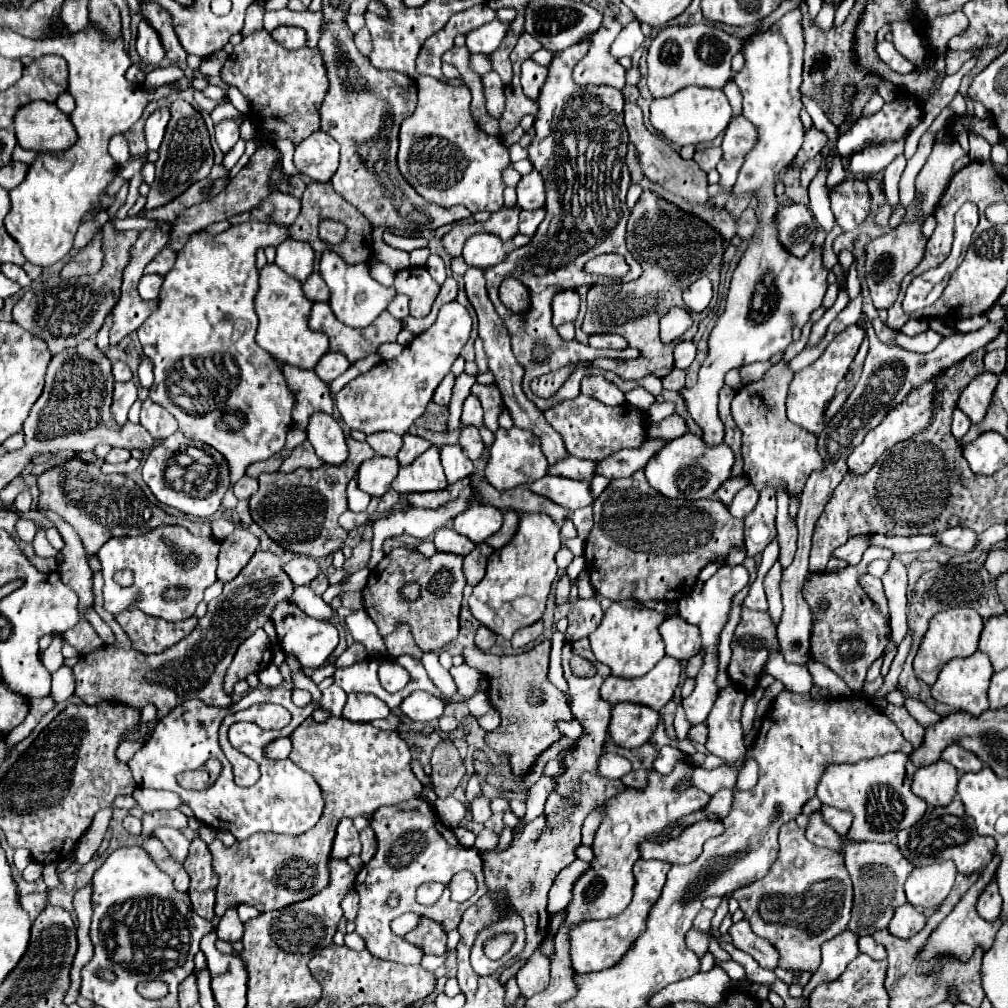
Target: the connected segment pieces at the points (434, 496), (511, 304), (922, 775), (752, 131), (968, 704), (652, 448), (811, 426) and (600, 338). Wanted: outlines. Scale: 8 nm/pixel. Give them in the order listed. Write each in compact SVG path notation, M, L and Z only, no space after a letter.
M462 479L454 485L448 485L446 491L428 491L428 493L408 493L406 495L406 501L410 503L410 507L416 507L416 509L440 509L442 505L446 505L448 501L454 501L460 491L464 487L468 487L470 479Z
M506 279L500 285L500 299L514 313L526 313L530 307L528 289L518 279Z
M938 761L928 767L920 767L914 773L912 793L924 799L928 805L948 805L956 795L958 773L950 763Z
M744 115L732 117L728 129L724 131L722 141L724 155L716 167L720 173L720 185L732 187L736 183L736 175L744 163L744 157L756 143L758 143L758 129Z
M976 651L974 655L964 657L964 659L960 659L960 657L952 659L944 665L938 681L932 685L932 695L956 711L960 709L960 711L966 711L972 715L980 715L982 711L988 709L988 685L990 685L992 673L994 673L992 663L990 663L988 655L982 651Z
M644 441L642 447L636 449L626 449L626 451L618 451L606 459L602 459L600 463L596 463L594 473L596 475L604 475L608 479L620 479L620 477L630 477L632 473L636 473L638 469L644 469L646 463L654 457L654 453L660 451L664 443L654 441Z
M852 325L834 337L834 341L828 345L828 349L822 353L820 359L816 359L812 365L804 367L802 371L794 373L794 379L792 379L790 391L788 391L788 401L786 401L788 419L792 423L804 427L806 431L810 431L814 435L822 433L822 429L826 427L826 423L824 423L826 407L836 393L836 385L844 379L848 365L854 361L862 339L864 339L864 331L858 325Z
M592 335L590 345L594 349L626 349L628 343L622 339L622 335Z

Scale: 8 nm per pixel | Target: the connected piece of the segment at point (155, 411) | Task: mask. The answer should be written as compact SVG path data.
M146 399L142 401L142 411L140 411L140 425L156 439L162 441L168 435L172 435L178 429L178 423L170 419L170 413L164 407L158 407L154 401Z

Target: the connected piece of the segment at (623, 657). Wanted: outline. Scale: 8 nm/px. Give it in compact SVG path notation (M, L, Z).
M634 599L618 601L604 613L600 627L590 635L592 653L600 663L608 665L616 677L632 679L646 675L664 657L664 641L658 633L658 625L662 621L662 613L646 609Z

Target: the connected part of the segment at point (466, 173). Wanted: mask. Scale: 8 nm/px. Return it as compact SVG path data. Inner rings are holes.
M420 77L418 85L418 105L416 111L400 127L400 149L398 149L398 167L406 181L422 195L426 201L452 207L464 205L472 215L478 211L498 211L502 209L502 191L506 183L502 171L510 167L508 147L500 137L484 133L470 113L470 91L464 85L444 83L434 77Z

